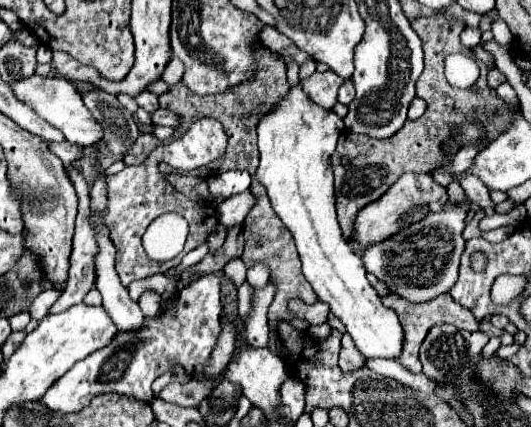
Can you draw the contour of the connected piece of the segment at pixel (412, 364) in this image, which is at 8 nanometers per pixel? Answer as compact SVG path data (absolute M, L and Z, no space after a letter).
M444 293L440 295L438 299L434 299L432 303L420 303L420 305L412 305L412 303L404 303L404 299L396 299L394 295L386 295L382 297L382 305L384 307L390 307L398 313L398 319L400 319L400 325L404 329L404 347L402 347L402 355L398 357L398 361L410 371L410 373L420 373L422 371L422 365L418 361L418 349L426 337L426 333L434 327L434 325L442 325L442 323L450 323L450 325L456 325L460 329L466 329L466 331L478 331L478 319L464 307L460 307L460 303L456 303L450 293Z

